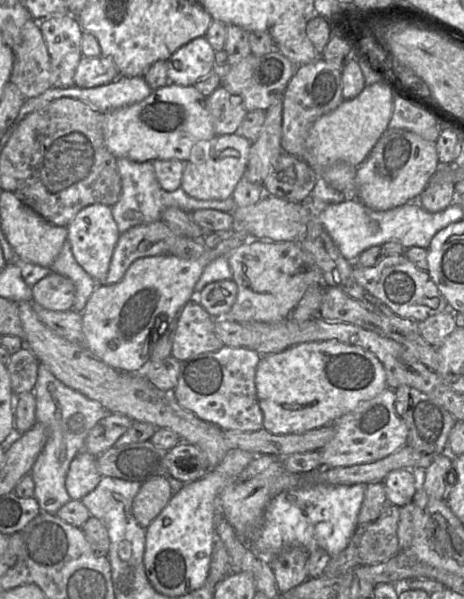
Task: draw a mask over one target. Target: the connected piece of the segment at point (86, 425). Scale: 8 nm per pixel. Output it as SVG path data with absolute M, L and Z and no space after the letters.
M39 363L34 395L36 423L46 428L47 439L30 471L35 484L33 497L37 500L41 512L56 515L57 511L71 500L65 486L70 463L84 450L90 430L108 411L100 403L63 384L42 363Z

